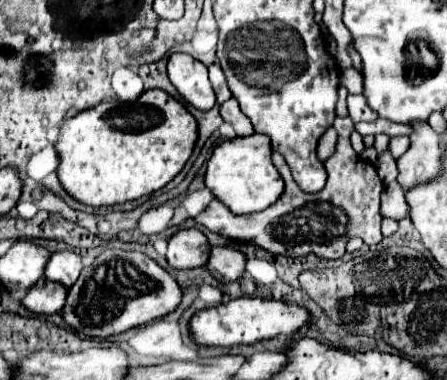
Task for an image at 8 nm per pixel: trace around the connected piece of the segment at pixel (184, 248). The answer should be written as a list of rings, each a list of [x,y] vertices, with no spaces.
[[[182,228],[168,240],[166,260],[174,268],[198,268],[208,262],[210,244],[198,228]]]

